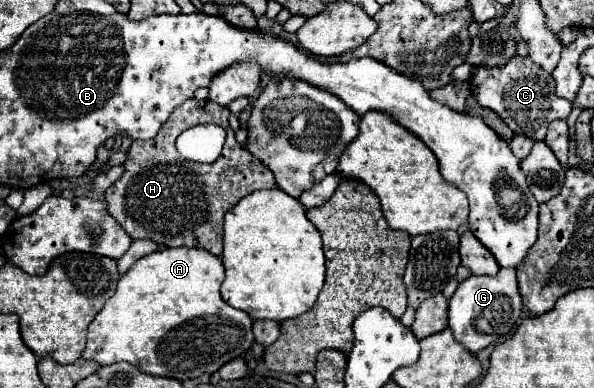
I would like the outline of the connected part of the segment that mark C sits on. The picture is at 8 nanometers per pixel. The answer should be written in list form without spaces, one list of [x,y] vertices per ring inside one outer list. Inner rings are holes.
[[[515,55],[503,67],[475,67],[471,75],[471,91],[481,107],[493,109],[513,133],[523,133],[541,141],[547,127],[555,119],[565,119],[571,113],[571,103],[555,95],[553,77],[539,65],[531,63],[529,57]]]

